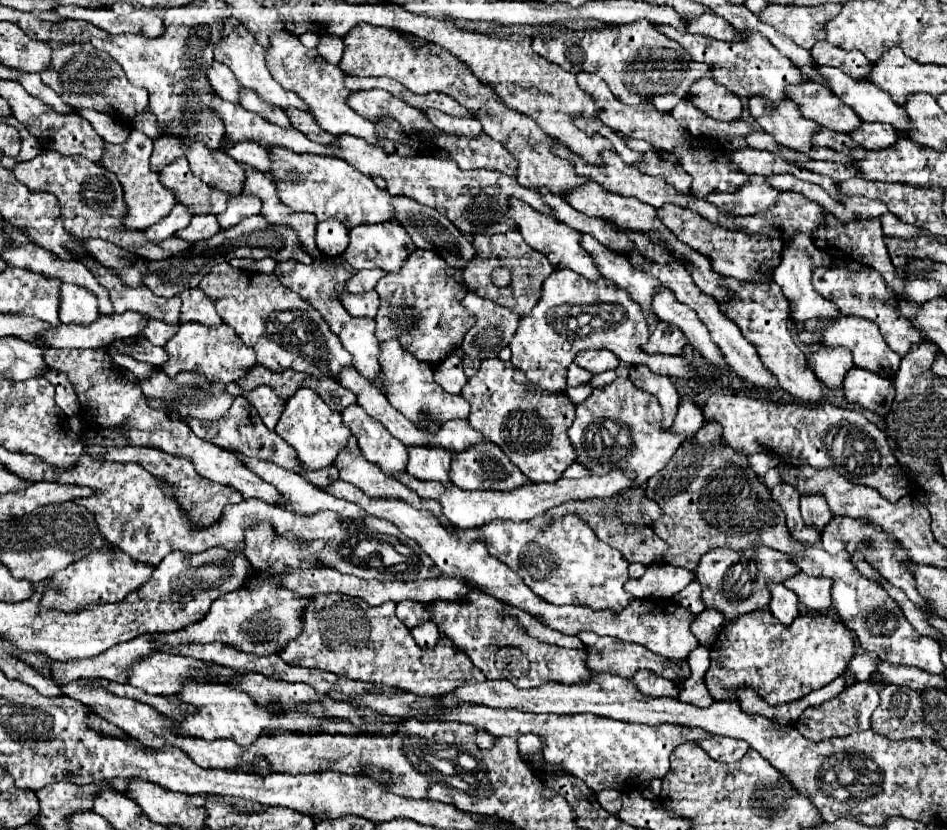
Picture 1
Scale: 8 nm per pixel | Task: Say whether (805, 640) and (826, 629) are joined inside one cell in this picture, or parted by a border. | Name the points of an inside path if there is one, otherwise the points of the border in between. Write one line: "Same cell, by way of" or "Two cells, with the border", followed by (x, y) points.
Same cell, by way of (811, 643)

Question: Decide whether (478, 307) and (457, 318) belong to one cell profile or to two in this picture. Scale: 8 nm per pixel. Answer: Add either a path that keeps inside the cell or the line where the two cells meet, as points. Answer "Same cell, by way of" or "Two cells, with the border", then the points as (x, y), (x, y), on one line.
Two cells, with the border (457, 347), (461, 345), (464, 334), (475, 322), (471, 314), (467, 313), (467, 310), (461, 305), (461, 299), (463, 295), (466, 295), (467, 289)

